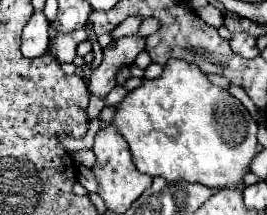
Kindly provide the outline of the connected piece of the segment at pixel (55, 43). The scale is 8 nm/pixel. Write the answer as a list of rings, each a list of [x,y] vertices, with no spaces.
[[[75,30],[68,34],[58,33],[49,42],[50,49],[54,52],[54,58],[59,64],[72,63],[76,57],[76,48],[79,43],[87,40],[85,30]]]

